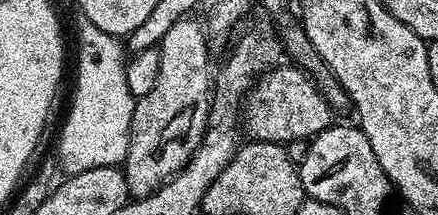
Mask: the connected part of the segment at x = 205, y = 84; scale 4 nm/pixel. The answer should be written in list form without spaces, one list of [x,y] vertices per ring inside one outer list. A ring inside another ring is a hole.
[[[192,16],[180,18],[178,24],[174,24],[174,28],[166,32],[166,36],[162,36],[158,47],[162,60],[162,65],[158,68],[158,81],[151,92],[146,92],[146,96],[135,99],[128,155],[122,163],[128,192],[133,199],[150,196],[161,184],[170,181],[192,159],[208,130],[208,107],[214,90],[214,74],[208,71],[210,39],[205,23],[195,22],[194,19]]]

